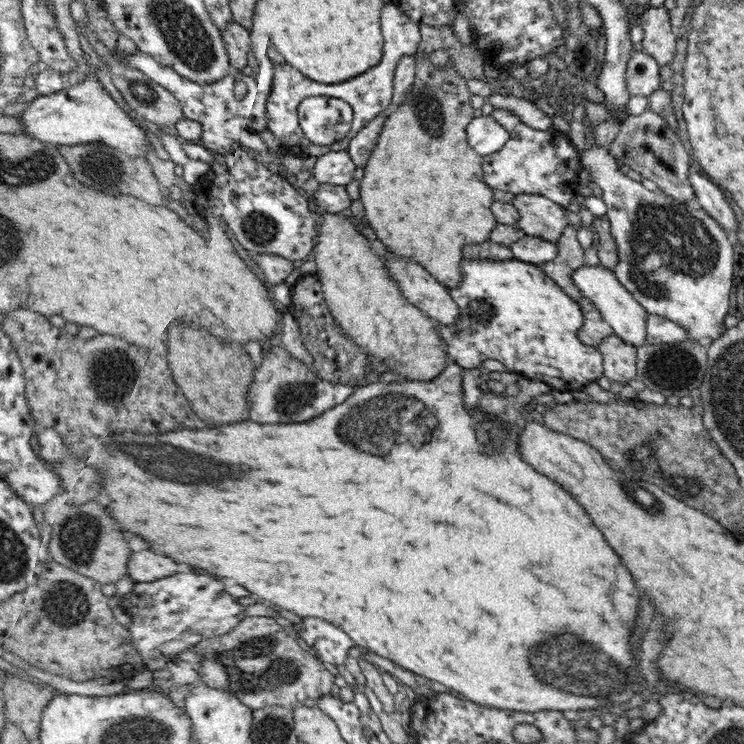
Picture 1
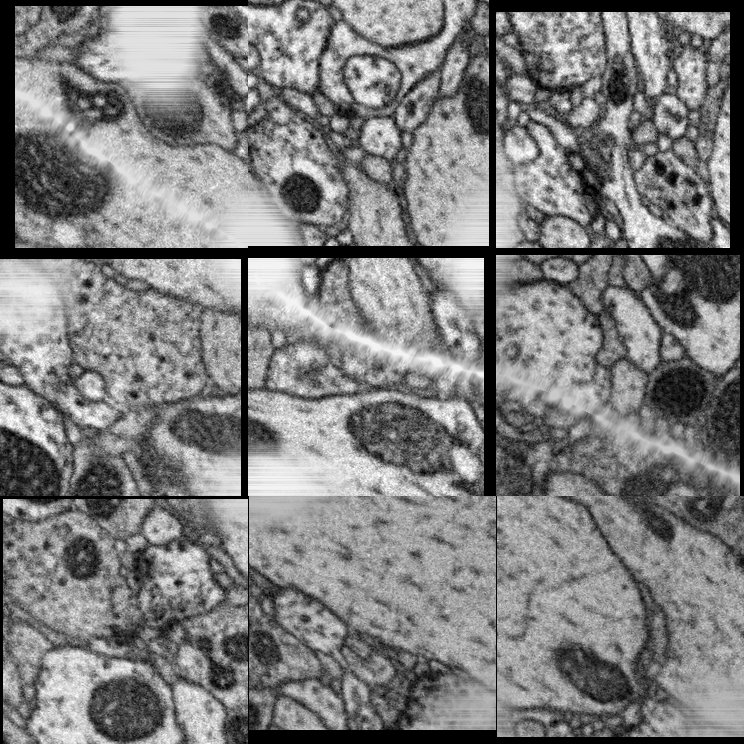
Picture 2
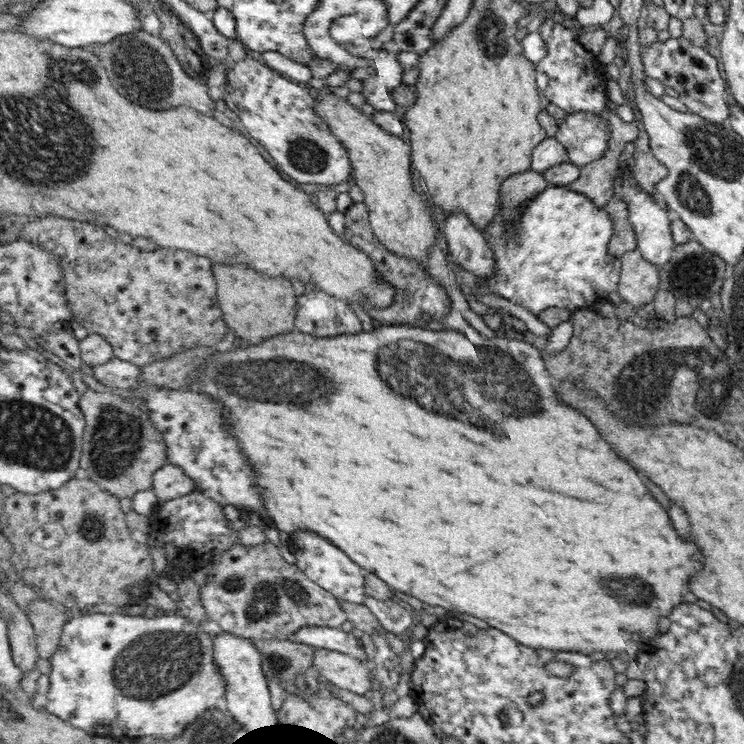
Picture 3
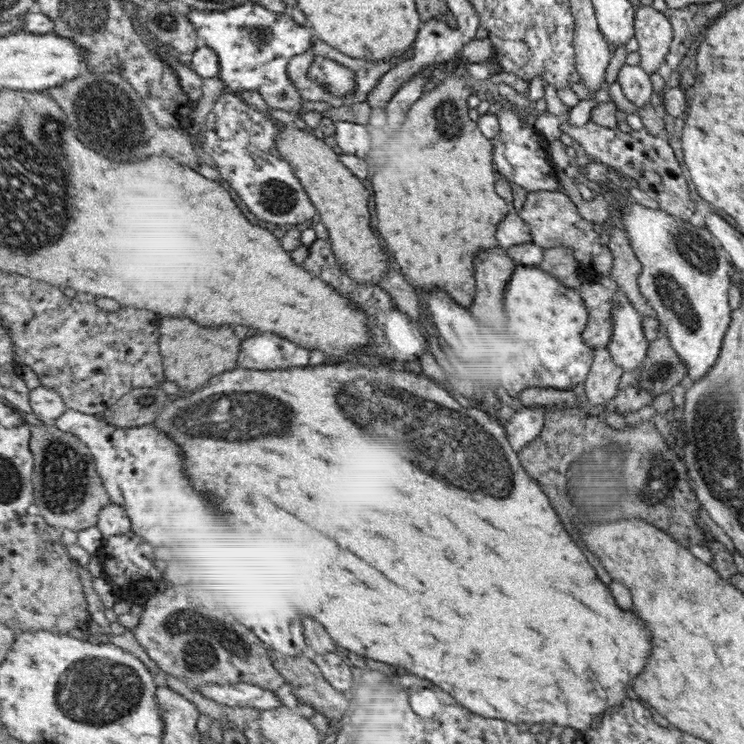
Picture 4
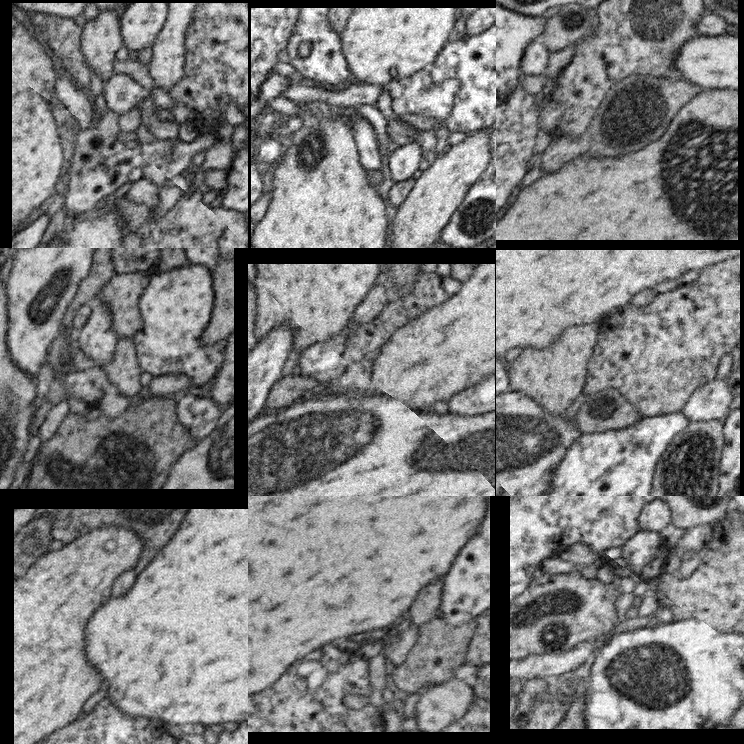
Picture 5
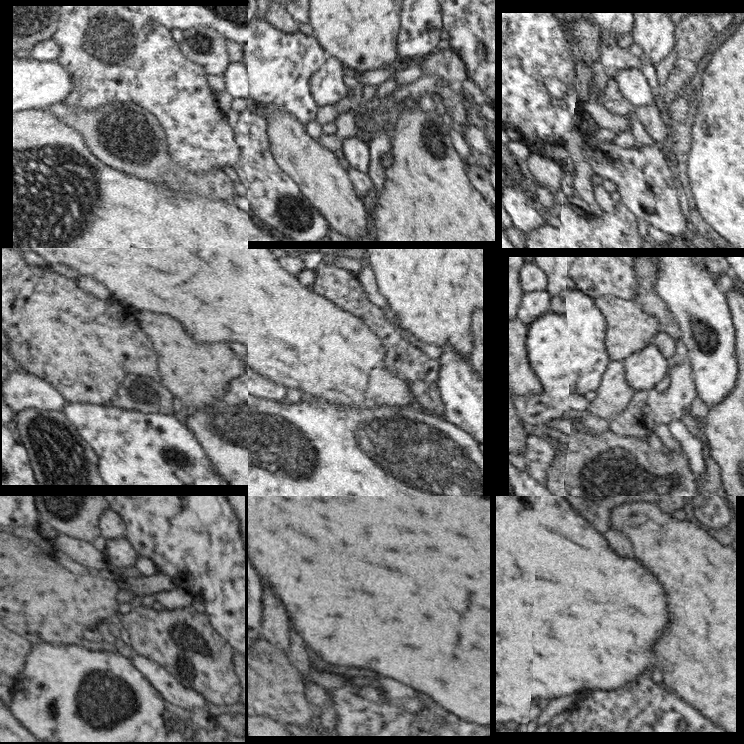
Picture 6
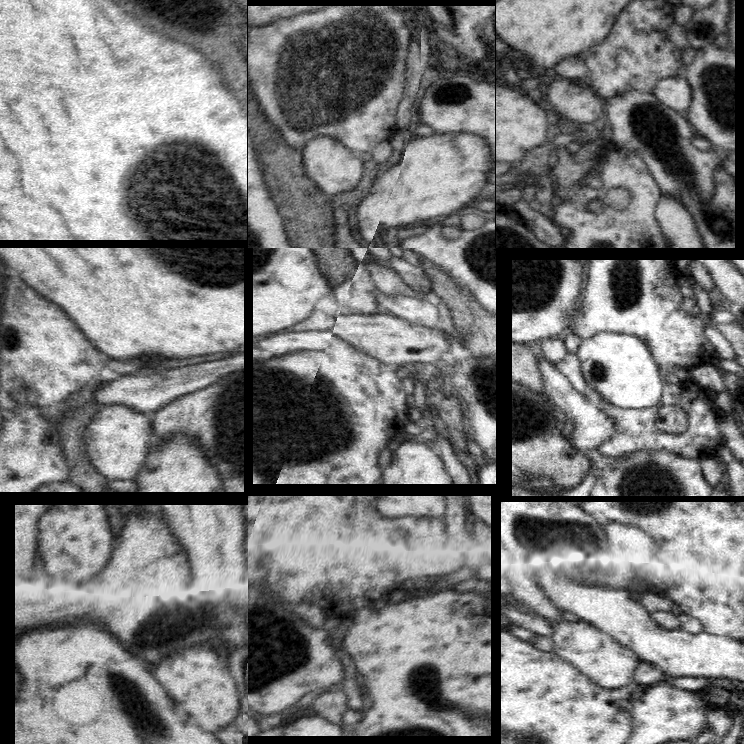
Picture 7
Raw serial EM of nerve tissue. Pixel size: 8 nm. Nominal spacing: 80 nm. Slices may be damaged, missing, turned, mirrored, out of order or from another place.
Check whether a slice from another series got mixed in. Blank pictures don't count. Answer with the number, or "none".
7

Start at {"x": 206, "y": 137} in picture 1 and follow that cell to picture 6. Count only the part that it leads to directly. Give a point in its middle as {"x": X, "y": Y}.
{"x": 278, "y": 68}

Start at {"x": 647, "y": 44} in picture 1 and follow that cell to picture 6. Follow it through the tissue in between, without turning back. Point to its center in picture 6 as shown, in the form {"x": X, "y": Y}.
{"x": 655, "y": 32}

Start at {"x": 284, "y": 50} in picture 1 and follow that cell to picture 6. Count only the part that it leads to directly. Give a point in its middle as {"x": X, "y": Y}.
{"x": 352, "y": 13}

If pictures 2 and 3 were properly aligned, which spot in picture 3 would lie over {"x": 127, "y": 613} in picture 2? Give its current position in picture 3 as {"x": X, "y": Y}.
{"x": 145, "y": 572}

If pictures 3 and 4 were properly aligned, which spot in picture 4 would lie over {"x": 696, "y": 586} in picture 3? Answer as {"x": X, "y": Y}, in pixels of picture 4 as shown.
{"x": 631, "y": 680}

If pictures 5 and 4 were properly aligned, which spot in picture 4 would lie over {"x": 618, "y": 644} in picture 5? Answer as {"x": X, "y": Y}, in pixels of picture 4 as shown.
{"x": 131, "y": 660}

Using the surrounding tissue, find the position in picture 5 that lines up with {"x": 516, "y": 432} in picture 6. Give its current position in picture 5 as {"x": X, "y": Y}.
{"x": 211, "y": 394}

